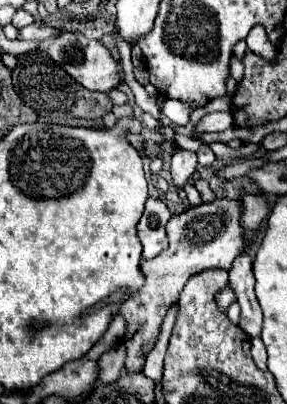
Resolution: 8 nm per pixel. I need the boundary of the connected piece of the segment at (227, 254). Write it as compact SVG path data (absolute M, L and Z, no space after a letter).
M223 197L213 203L203 203L179 215L173 215L167 223L167 235L169 247L163 251L163 255L141 263L141 271L145 273L145 285L119 307L119 313L127 319L127 333L123 339L127 345L125 369L131 371L141 371L145 363L143 351L149 351L155 345L159 325L169 305L177 301L187 279L213 267L229 269L233 259L247 249L245 227L241 225L241 199Z

